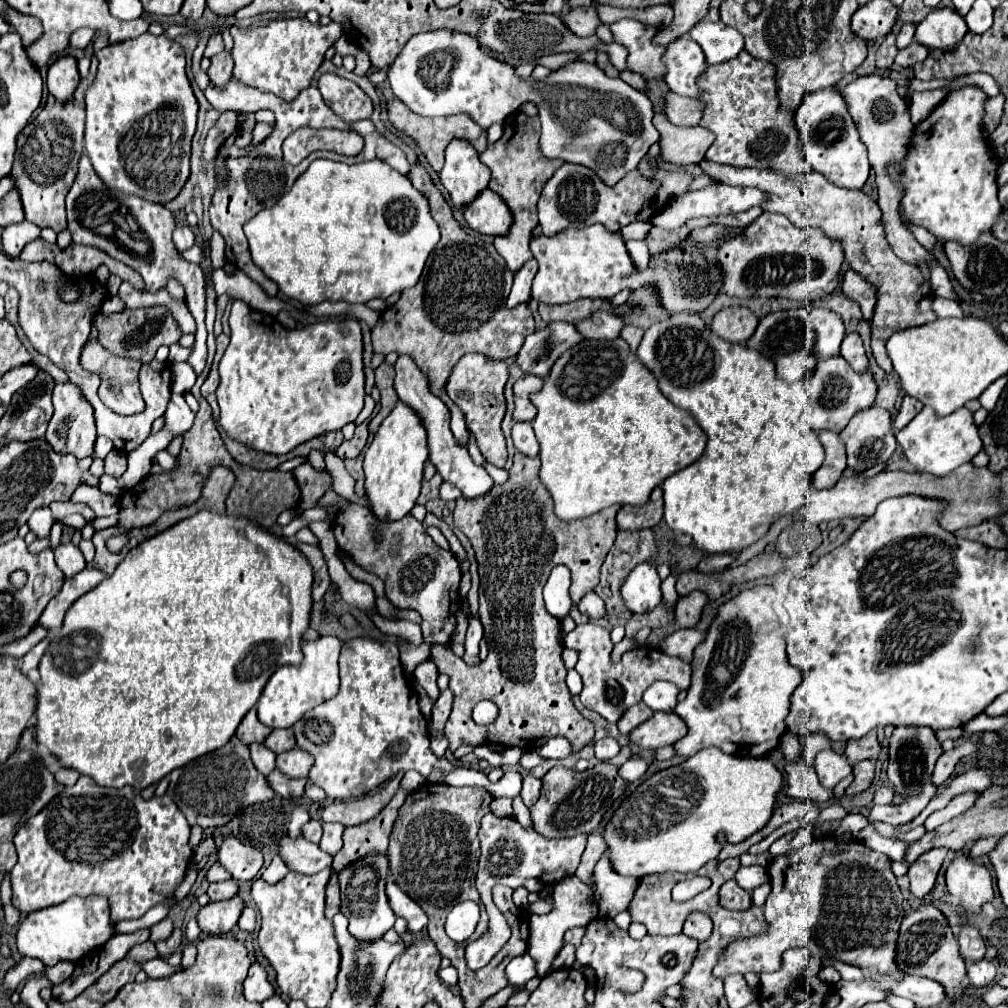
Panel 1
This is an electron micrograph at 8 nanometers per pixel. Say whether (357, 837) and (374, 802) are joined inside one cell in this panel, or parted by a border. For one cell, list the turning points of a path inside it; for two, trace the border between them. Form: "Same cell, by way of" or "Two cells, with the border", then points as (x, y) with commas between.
Two cells, with the border (344, 828), (353, 828), (374, 819), (389, 804), (389, 801), (392, 801), (400, 787)

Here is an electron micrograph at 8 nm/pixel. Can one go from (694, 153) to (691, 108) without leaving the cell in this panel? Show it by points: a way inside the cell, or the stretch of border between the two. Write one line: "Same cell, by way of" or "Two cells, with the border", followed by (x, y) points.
Two cells, with the border (663, 112), (667, 116), (667, 119), (669, 119), (670, 124), (673, 125), (697, 126), (698, 124), (700, 124)

